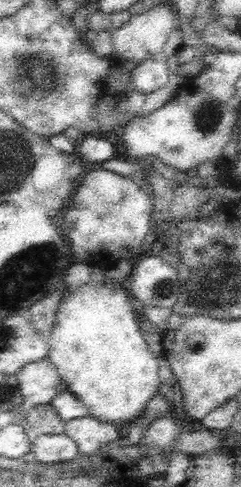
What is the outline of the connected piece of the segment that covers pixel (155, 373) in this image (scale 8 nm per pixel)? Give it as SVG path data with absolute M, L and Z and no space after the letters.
M105 283L85 284L73 291L74 292L69 293L65 300L61 302L52 328L52 334L50 334L48 340L49 350L46 357L57 369L58 375L63 381L63 389L69 390L74 396L80 399L80 402L84 403L84 406L88 408L88 415L102 422L112 423L119 427L122 422L128 422L134 420L137 416L140 416L148 402L152 400L152 397L160 392L160 366L158 366L158 360L156 360L156 356L154 356L154 352L152 352L152 344L150 344L147 334L141 330L141 325L136 320L140 314L139 308L133 307L132 304L130 304L130 296L128 296L128 294L125 294L125 292L118 292L118 290L112 290L112 288L108 288L108 285L106 286Z

